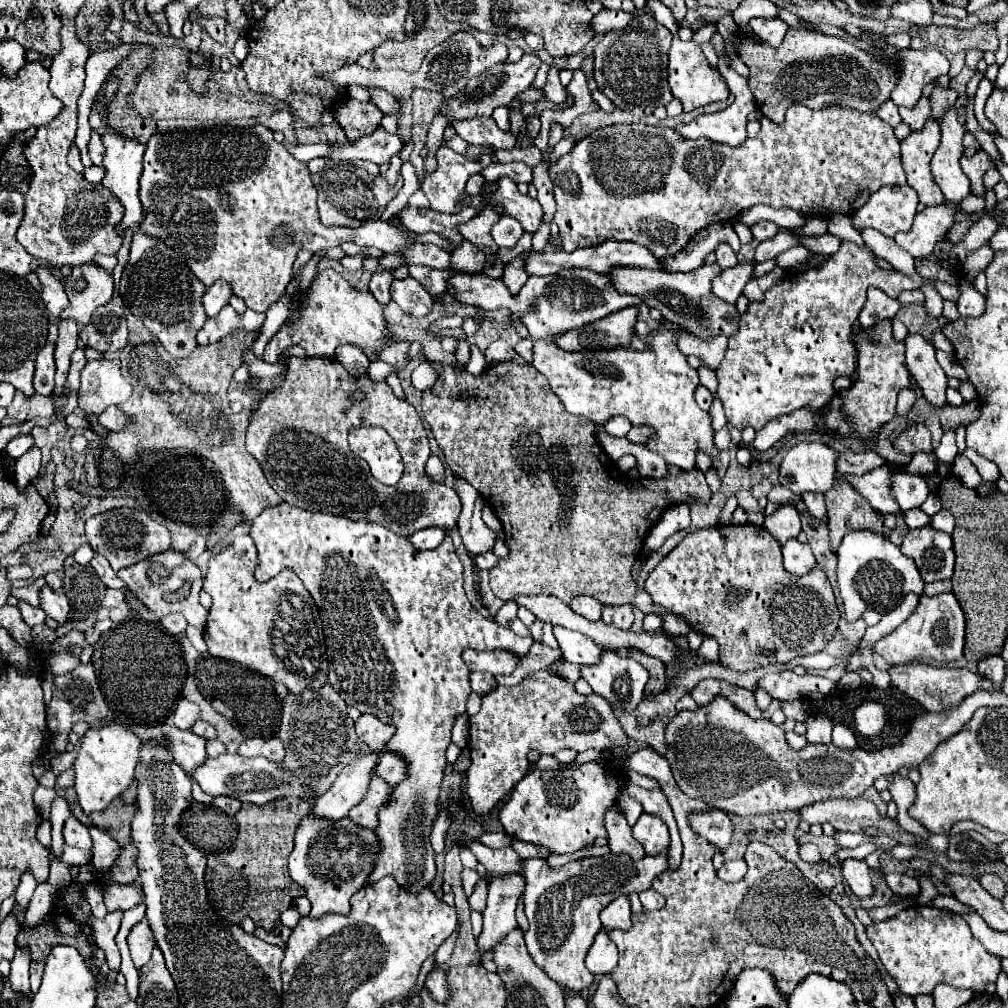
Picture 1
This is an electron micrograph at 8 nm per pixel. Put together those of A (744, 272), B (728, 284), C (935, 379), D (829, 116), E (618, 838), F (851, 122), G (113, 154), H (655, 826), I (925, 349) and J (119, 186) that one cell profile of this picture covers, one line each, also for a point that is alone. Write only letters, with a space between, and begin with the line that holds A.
A B
C I
D F
E
G J
H

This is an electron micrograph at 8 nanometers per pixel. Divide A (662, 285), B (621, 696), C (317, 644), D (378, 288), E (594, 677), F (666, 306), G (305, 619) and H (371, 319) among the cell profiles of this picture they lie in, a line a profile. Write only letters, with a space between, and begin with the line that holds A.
A F
B E
C G
D
H

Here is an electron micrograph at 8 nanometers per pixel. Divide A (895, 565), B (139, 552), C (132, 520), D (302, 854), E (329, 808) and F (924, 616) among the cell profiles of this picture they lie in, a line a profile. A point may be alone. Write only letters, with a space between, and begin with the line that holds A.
A
B C
D
E
F

